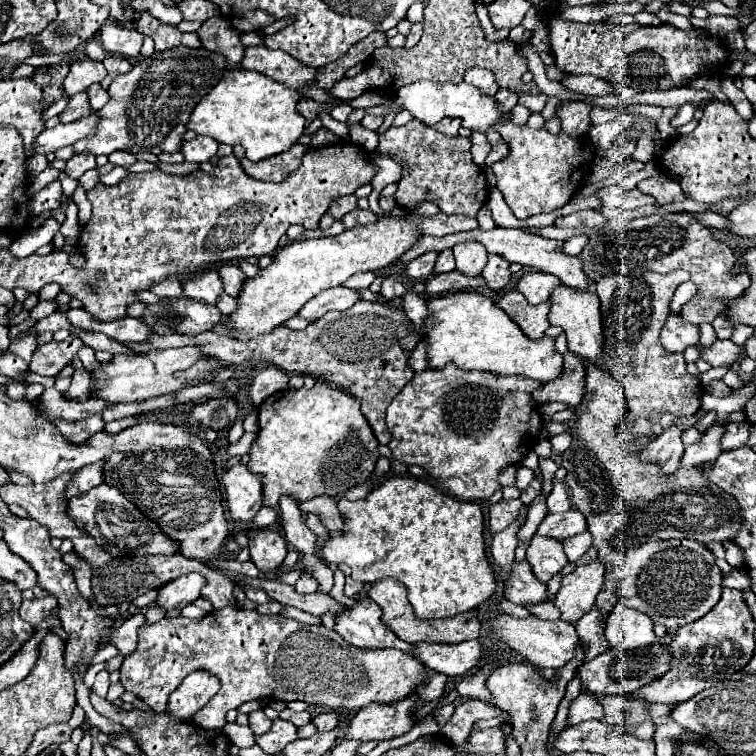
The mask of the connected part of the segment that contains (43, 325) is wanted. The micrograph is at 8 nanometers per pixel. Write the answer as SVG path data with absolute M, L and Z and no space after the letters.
M54 312L54 314L50 314L50 316L46 316L44 320L40 320L40 322L36 322L34 326L22 332L19 336L25 336L32 333L38 333L40 330L44 332L44 330L50 330L50 332L56 332L56 330L60 330L60 328L70 328L70 322L66 320L66 316L64 316L64 312Z

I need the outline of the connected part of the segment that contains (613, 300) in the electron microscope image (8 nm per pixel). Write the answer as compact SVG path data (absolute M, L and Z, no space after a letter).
M674 270L668 274L642 272L640 276L602 276L596 280L596 292L602 302L602 330L604 330L604 354L606 364L614 378L626 390L630 418L646 416L654 428L654 436L662 432L660 414L672 412L676 416L692 416L700 410L702 384L690 376L682 354L668 356L664 352L658 334L666 316L670 316L668 304L682 282L688 281L686 270Z

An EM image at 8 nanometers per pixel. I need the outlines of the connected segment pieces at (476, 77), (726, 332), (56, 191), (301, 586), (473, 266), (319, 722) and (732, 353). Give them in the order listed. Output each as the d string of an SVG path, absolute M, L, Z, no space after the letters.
M470 68L470 70L466 70L464 82L480 88L488 96L494 96L496 90L498 90L498 84L496 84L494 74L490 70L486 70L486 68Z
M720 312L714 322L712 322L718 338L730 338L732 336L732 330L734 330L734 324L730 322L730 318L726 316L726 312Z
M58 180L50 182L48 186L44 186L36 196L32 196L30 200L30 212L34 216L46 212L46 210L54 210L58 208L62 202L62 186Z
M302 572L300 580L296 582L294 586L300 594L312 594L312 592L318 592L318 582L314 580L314 576L310 576L308 572Z
M462 242L456 244L454 248L454 258L456 258L456 270L466 274L466 276L480 276L486 262L488 262L488 252L482 244L478 242Z
M332 710L332 712L326 712L326 714L318 714L314 718L314 724L318 728L318 732L326 732L326 730L332 730L336 728L340 722L340 710Z
M716 340L712 346L702 346L702 344L696 346L700 358L706 360L710 366L730 366L740 352L740 346L736 346L732 340Z

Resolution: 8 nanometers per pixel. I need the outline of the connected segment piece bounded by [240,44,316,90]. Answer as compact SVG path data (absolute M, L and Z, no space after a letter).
M264 44L246 46L240 68L258 70L258 72L270 76L272 80L282 82L290 88L298 88L298 90L304 84L310 84L316 76L316 68L304 66L298 60L294 60L290 54L286 54L282 50L266 48Z

